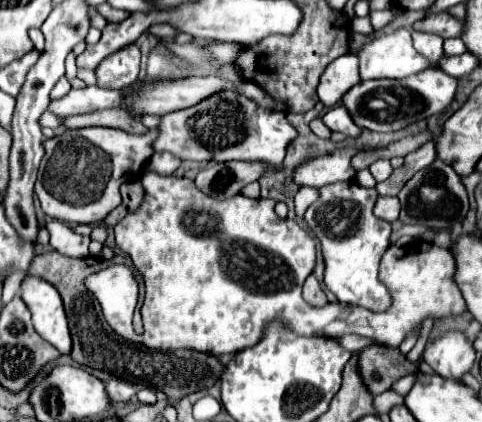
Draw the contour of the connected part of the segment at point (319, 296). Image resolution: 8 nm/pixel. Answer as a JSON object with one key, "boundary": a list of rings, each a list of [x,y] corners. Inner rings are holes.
{"boundary":[[[312,273],[308,275],[308,279],[306,279],[306,283],[304,283],[304,299],[306,299],[310,305],[316,305],[316,307],[328,303],[326,293],[324,293],[322,287],[320,287],[320,281],[318,281],[316,275],[312,275]]]}

